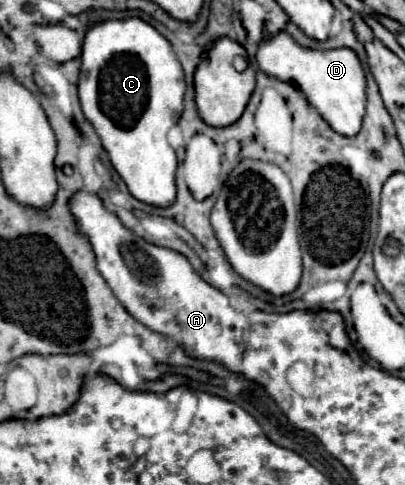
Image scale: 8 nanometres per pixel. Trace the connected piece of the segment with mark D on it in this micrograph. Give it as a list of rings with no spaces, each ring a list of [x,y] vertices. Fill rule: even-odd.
[[[277,34],[261,42],[257,64],[267,76],[295,84],[337,134],[355,136],[361,130],[361,120],[365,116],[365,72],[353,50],[305,50],[297,46],[289,34]]]

